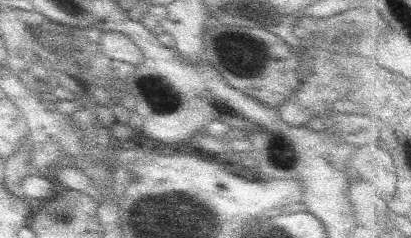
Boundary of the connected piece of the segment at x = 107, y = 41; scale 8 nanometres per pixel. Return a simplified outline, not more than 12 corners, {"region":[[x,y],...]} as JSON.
{"region":[[109,31],[99,39],[103,53],[133,65],[143,50],[126,34]]}

